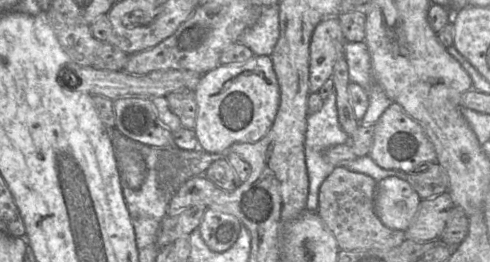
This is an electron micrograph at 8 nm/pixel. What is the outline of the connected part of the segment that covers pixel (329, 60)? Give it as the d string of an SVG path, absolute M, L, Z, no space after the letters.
M336 17L326 18L315 27L310 42L310 92L318 93L320 87L331 78L346 42Z

